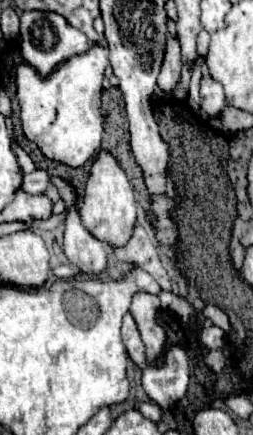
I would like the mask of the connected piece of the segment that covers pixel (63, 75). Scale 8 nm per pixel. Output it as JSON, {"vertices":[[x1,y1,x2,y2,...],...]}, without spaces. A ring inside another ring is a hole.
{"vertices":[[92,45,88,53,82,53,78,57,70,57,62,65,58,65,48,77,42,77,32,65,22,63,16,69,16,85,18,85,18,101,22,107,20,121,22,131,28,141,36,143,38,149,52,161,60,161,70,167,82,167,88,159,92,159,100,151,102,141,102,81,104,71,108,67,108,49,102,45]]}

